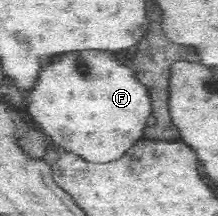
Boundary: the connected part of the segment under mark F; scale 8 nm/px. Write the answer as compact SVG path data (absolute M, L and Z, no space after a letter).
M83 50L83 52L67 52L55 56L49 64L45 64L39 70L37 82L29 90L24 110L29 112L29 116L43 134L53 138L53 144L61 146L66 152L77 154L87 162L99 164L121 158L125 150L129 150L129 146L133 146L133 142L141 138L145 128L145 118L149 118L149 104L150 98L145 86L141 86L127 64L122 60L115 60L111 52Z

